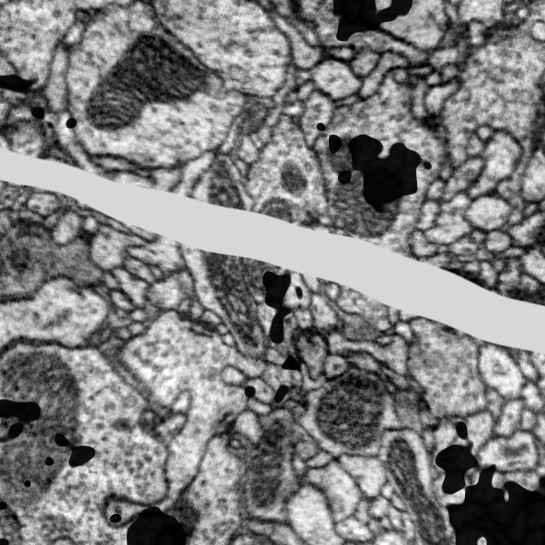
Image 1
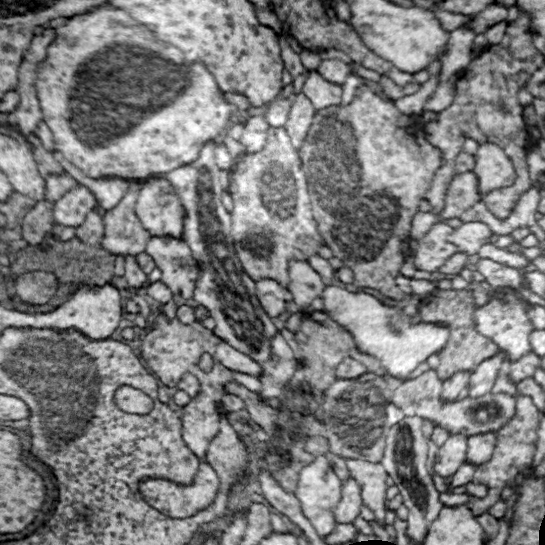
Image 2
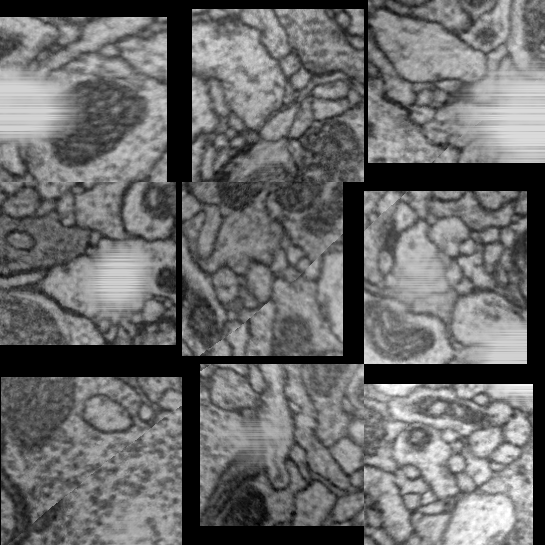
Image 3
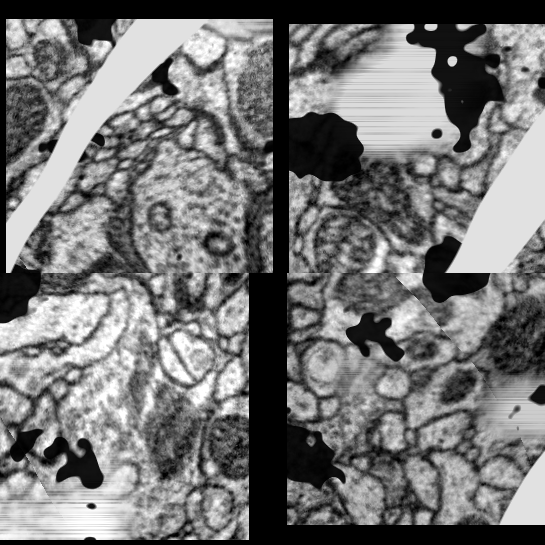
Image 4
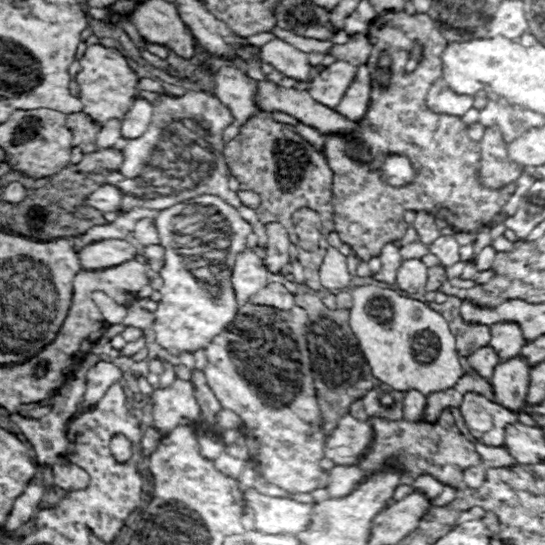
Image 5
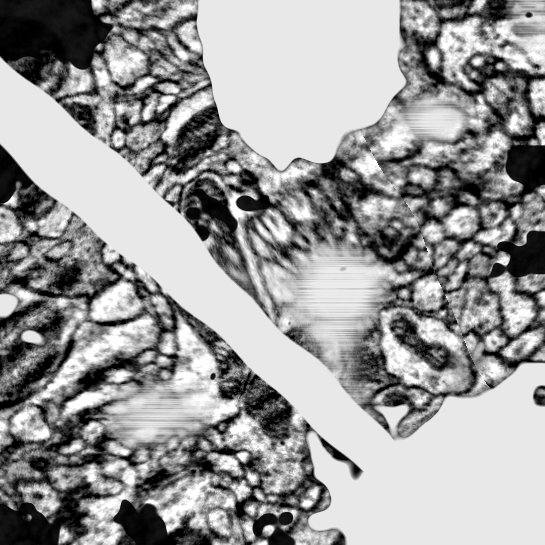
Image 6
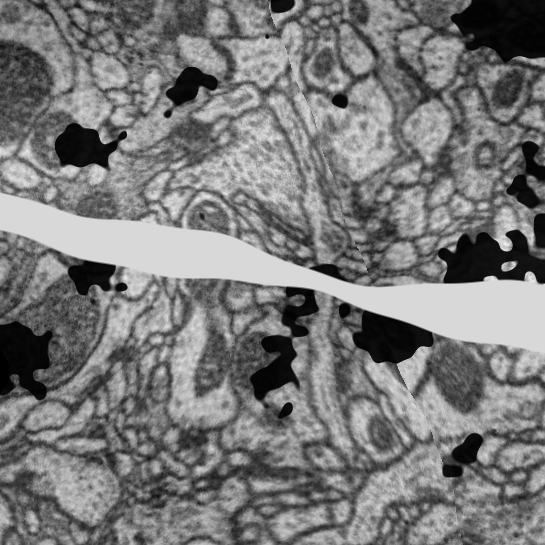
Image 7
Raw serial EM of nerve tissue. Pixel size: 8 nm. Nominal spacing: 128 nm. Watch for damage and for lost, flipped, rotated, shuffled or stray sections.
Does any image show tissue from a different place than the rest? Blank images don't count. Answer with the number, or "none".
none

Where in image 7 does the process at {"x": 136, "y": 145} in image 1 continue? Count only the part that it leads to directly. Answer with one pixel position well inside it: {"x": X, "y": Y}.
{"x": 109, "y": 73}

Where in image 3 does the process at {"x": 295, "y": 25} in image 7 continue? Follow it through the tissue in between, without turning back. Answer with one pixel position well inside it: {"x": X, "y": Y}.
{"x": 275, "y": 38}

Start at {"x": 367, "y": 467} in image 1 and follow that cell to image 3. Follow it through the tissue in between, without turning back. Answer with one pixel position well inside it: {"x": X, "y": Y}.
{"x": 380, "y": 486}

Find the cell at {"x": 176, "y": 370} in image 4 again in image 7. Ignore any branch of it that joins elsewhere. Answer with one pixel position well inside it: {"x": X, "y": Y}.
{"x": 357, "y": 55}

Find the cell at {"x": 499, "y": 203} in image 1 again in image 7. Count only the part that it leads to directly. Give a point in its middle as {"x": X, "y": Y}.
{"x": 439, "y": 220}

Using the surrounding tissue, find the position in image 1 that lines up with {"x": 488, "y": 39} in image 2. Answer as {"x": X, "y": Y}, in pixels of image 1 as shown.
{"x": 504, "y": 25}

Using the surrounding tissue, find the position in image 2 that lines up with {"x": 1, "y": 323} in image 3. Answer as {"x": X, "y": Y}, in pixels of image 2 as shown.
{"x": 38, "y": 349}

